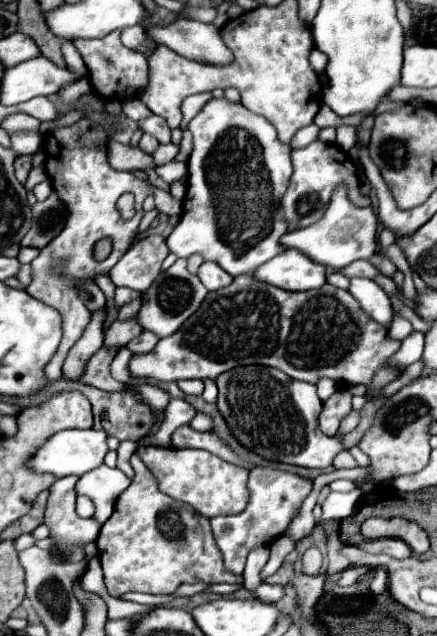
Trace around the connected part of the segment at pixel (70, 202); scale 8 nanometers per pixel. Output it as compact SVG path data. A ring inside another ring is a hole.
M80 119L78 123L74 123L70 127L60 127L60 129L50 131L44 141L48 177L52 181L52 187L56 189L56 193L68 205L68 211L70 211L64 231L52 243L48 243L48 247L44 247L40 251L40 255L32 261L32 283L26 287L26 291L32 297L56 307L56 311L60 311L62 319L64 319L62 341L60 341L54 357L44 367L44 375L48 379L62 377L64 355L68 353L72 343L76 343L76 339L80 337L80 331L84 331L84 327L88 325L90 311L84 307L82 299L78 297L78 291L76 291L78 281L94 281L96 275L108 275L110 269L116 265L116 261L120 261L124 251L128 251L128 247L132 245L132 239L138 233L138 223L144 213L144 197L148 193L154 193L156 209L160 213L168 213L166 191L148 187L144 181L136 179L130 171L116 171L108 163L106 143L114 129L116 129L116 125L98 125L98 123L90 123L86 119ZM126 191L130 191L136 197L136 213L130 220L122 219L120 213L116 211L116 201ZM102 237L112 239L112 253L106 261L98 263L92 257L92 247Z

